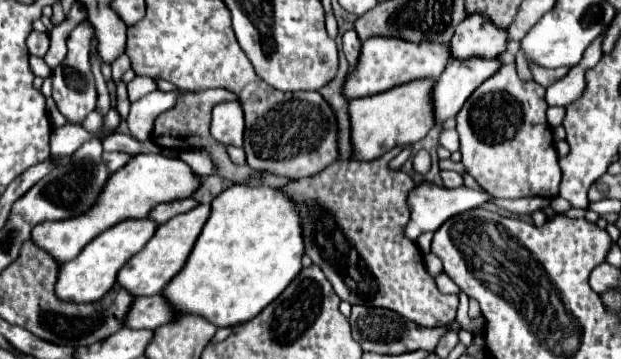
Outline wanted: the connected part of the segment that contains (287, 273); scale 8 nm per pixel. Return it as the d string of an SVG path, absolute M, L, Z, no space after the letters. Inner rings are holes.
M239 186L223 190L211 202L211 216L195 242L195 248L183 266L183 270L171 280L171 284L163 290L177 308L181 308L181 316L187 312L197 312L205 316L209 322L223 326L237 326L251 318L255 318L267 304L271 304L289 282L301 272L301 258L305 254L303 230L301 230L301 214L297 204L289 200L289 196L281 188L271 186Z

